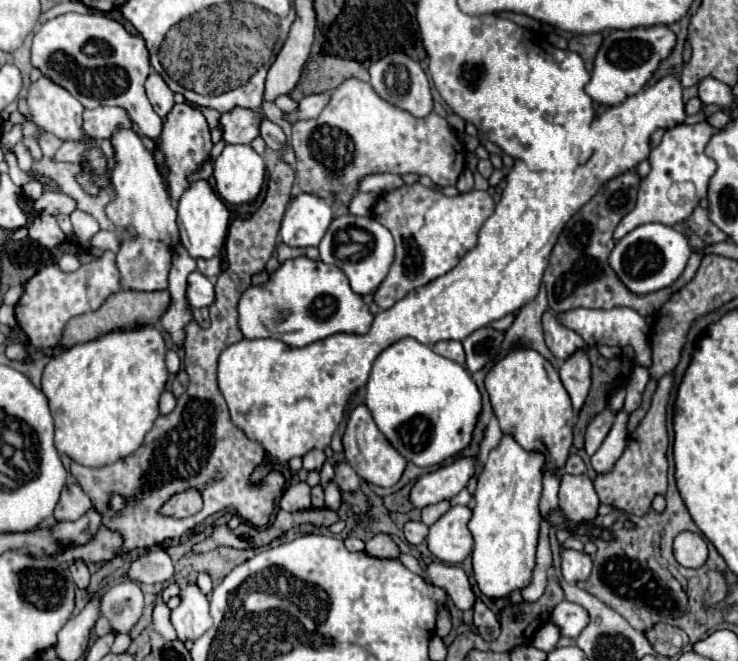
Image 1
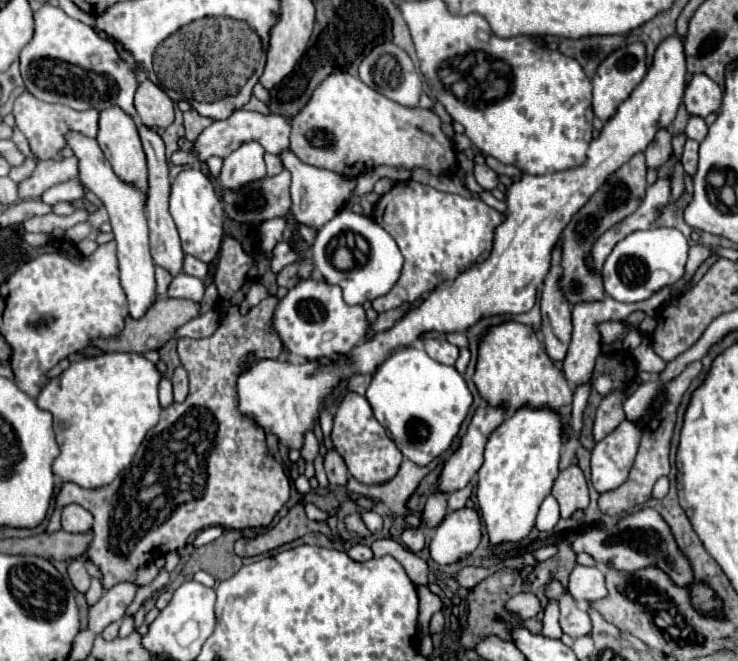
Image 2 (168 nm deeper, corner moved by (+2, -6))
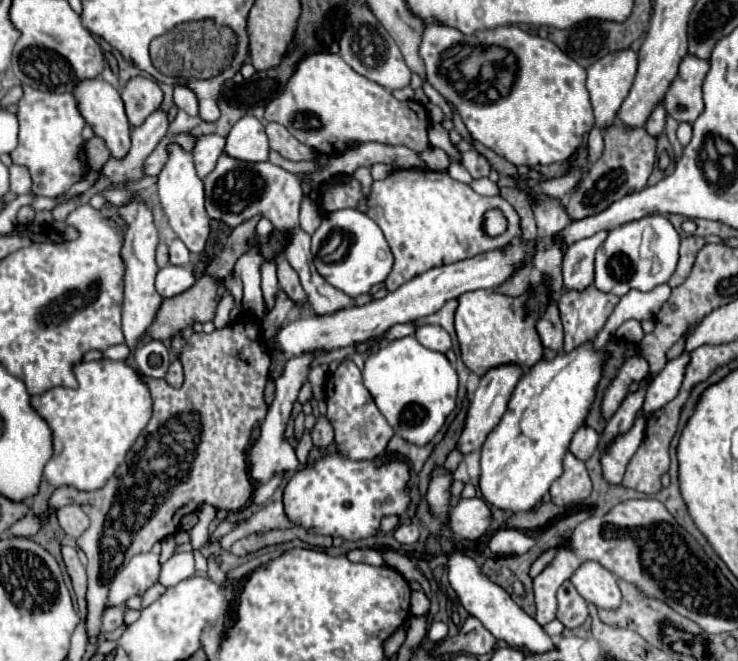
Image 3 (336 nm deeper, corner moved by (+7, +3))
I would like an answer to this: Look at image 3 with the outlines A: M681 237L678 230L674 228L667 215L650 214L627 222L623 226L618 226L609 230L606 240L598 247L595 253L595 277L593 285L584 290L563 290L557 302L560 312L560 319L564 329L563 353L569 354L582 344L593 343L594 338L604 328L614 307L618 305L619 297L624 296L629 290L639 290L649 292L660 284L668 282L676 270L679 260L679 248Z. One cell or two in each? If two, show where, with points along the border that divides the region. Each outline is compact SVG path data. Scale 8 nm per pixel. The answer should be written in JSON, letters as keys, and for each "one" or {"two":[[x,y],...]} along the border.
{"A":{"two":[[593,285],[606,292],[618,297]]}}

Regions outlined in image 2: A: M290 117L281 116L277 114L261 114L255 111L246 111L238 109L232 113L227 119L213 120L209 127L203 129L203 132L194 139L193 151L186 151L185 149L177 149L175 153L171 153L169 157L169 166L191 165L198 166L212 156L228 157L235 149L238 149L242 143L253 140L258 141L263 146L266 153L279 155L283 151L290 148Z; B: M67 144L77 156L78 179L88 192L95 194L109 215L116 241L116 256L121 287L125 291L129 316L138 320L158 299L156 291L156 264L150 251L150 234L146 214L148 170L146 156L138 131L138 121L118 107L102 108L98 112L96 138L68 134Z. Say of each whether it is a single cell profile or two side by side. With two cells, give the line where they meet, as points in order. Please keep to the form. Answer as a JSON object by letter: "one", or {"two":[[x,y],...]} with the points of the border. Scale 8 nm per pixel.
{"A":"one","B":{"two":[[95,139],[111,169],[126,182],[133,182],[145,192]]}}

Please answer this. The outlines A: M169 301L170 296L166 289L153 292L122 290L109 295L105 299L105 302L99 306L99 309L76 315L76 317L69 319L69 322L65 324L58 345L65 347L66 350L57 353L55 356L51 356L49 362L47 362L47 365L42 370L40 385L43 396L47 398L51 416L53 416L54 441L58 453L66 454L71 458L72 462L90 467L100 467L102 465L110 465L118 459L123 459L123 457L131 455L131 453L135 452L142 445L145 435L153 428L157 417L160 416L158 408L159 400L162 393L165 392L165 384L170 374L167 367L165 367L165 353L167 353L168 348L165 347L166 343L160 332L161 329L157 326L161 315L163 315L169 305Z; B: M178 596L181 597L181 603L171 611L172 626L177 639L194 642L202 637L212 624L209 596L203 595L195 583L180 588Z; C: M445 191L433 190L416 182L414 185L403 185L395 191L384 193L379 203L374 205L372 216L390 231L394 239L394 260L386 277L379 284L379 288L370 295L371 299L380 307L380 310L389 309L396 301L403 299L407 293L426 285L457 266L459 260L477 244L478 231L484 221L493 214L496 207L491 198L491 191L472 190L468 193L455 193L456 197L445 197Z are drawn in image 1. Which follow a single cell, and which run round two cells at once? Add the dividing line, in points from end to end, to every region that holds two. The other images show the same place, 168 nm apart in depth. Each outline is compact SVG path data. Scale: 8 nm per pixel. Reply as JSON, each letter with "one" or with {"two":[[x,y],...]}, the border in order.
{"A":{"two":[[156,325],[143,323],[130,328],[116,328],[66,349]]},"B":"one","C":"one"}

